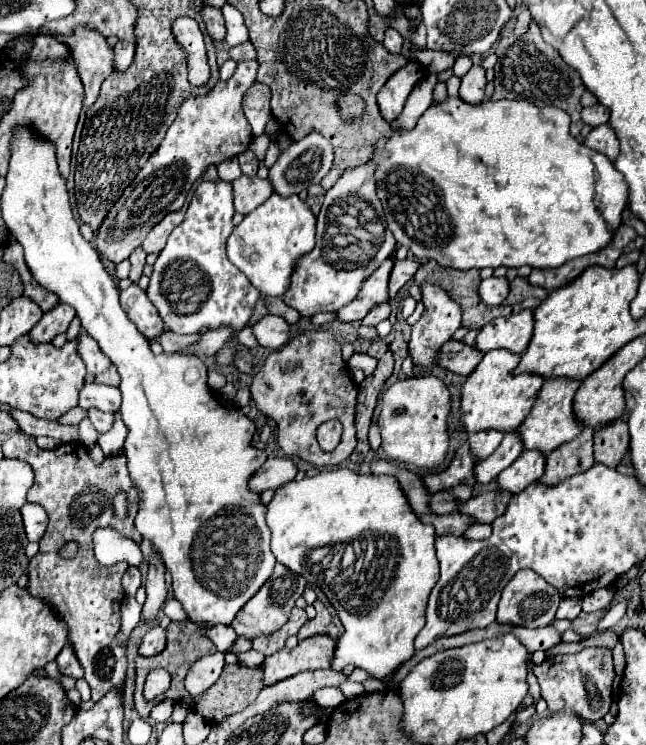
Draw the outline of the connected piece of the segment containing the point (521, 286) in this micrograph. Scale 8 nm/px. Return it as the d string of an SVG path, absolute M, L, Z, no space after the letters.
M514 278L514 280L510 282L510 294L508 294L508 298L506 298L506 302L504 302L504 304L512 306L512 304L522 302L522 300L524 300L524 298L528 298L528 296L546 298L546 294L548 294L548 292L544 292L544 290L542 290L542 288L538 288L538 286L532 286L528 280Z

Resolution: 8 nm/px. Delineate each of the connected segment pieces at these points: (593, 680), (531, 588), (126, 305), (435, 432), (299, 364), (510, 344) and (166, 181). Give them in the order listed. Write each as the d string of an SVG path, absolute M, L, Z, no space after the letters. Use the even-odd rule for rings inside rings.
M584 648L578 654L550 656L542 664L534 666L534 674L540 684L542 700L546 700L550 712L568 710L584 722L596 722L608 714L614 680L612 652L608 648Z
M520 570L502 590L502 598L498 602L498 614L496 620L500 624L512 624L512 626L526 626L526 628L542 628L548 626L554 620L556 608L560 604L560 594L548 586L536 572L532 570Z
M132 284L126 290L122 290L120 302L122 302L122 308L128 314L128 318L138 326L138 330L148 340L154 340L164 332L164 322L142 288Z
M436 376L406 378L394 382L382 394L382 412L378 416L381 449L392 462L418 468L438 466L448 452L446 418L450 412L450 392Z
M328 330L302 332L280 350L274 350L254 376L250 388L252 400L260 414L276 422L276 440L286 456L298 456L314 466L336 466L350 458L352 450L356 448L354 408L358 386L352 382L348 366L342 360L340 344ZM332 418L338 418L342 422L344 434L334 452L324 452L316 442L316 430L322 422Z
M522 310L520 314L512 314L508 318L496 318L486 324L478 336L474 348L480 352L490 352L496 348L504 348L514 354L522 354L532 338L534 318L532 310Z
M256 60L238 62L238 68L228 82L218 80L218 84L206 94L192 96L182 102L178 116L168 128L158 150L148 158L146 166L138 172L100 224L94 242L102 258L114 264L126 260L168 212L176 212L184 206L192 184L206 172L208 166L218 166L224 160L236 158L248 148L252 142L252 128L242 112L242 96L254 84L256 72Z

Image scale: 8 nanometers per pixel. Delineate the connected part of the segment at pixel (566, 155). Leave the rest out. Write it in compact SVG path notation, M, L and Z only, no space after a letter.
M448 98L442 104L432 104L424 116L418 120L416 128L412 132L400 130L394 132L392 138L380 140L376 144L376 154L372 158L378 166L376 170L376 192L378 198L384 206L384 214L388 220L388 228L392 230L396 242L400 246L406 246L412 250L416 258L428 258L436 260L440 266L450 266L456 270L482 270L486 266L490 268L520 268L520 266L530 266L530 268L560 268L564 262L580 258L584 254L594 254L600 252L608 242L612 242L614 232L618 226L624 222L622 212L628 208L628 184L624 182L624 176L614 168L614 164L600 152L594 152L580 144L572 134L570 134L570 116L554 106L538 108L534 104L528 104L526 100L498 100L498 102L482 102L478 106L466 104L460 98Z

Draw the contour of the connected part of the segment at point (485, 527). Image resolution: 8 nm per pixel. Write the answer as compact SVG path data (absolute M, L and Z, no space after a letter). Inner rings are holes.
M472 524L464 534L462 538L468 538L468 540L484 540L488 538L492 532L492 526L490 524Z

